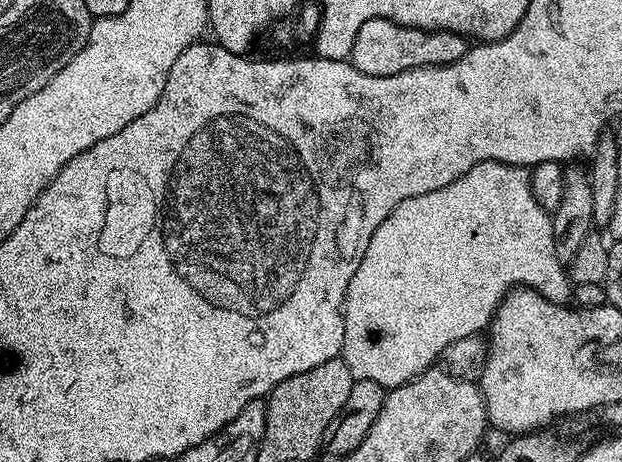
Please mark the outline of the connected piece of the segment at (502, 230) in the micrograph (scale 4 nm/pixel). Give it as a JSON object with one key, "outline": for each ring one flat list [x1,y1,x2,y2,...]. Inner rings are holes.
{"outline":[[484,161,468,169,464,177,452,181,452,185,444,185,444,189,432,189,432,193,420,193,420,197,408,197,400,201,400,205,396,205,396,209,392,209,392,213,380,221,380,229,372,233,372,241,368,241,368,249,364,249,364,257,352,276,352,281,348,281,344,309,344,345,340,357,354,374,355,380,376,381,376,385,387,389,403,387,409,379,415,379,417,375,435,366,442,351,448,349,452,341,485,332,496,309,501,305,502,298,516,287,528,287,553,303,569,304,572,299,572,284,567,268,556,257,554,220,551,212,545,211,532,193,530,171,525,167,514,167,511,163]]}

